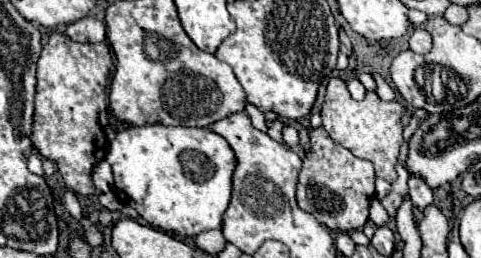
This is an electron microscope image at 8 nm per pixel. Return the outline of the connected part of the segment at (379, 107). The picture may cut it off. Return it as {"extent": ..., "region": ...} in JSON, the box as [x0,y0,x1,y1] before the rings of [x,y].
{"extent":[322,78,404,182],"region":[[[330,78],[328,88],[326,88],[326,100],[322,106],[322,120],[324,120],[324,130],[332,136],[334,142],[340,146],[348,148],[354,156],[370,160],[376,168],[376,176],[394,182],[396,180],[396,164],[398,164],[398,154],[402,146],[402,114],[404,106],[398,100],[384,102],[378,98],[376,92],[366,92],[364,100],[356,102],[340,78]]]}

